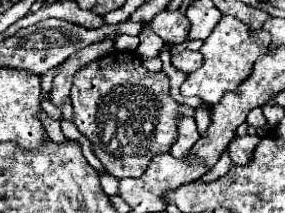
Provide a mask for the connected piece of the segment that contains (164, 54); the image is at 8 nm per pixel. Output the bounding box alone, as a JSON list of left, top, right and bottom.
[160,46,202,108]

